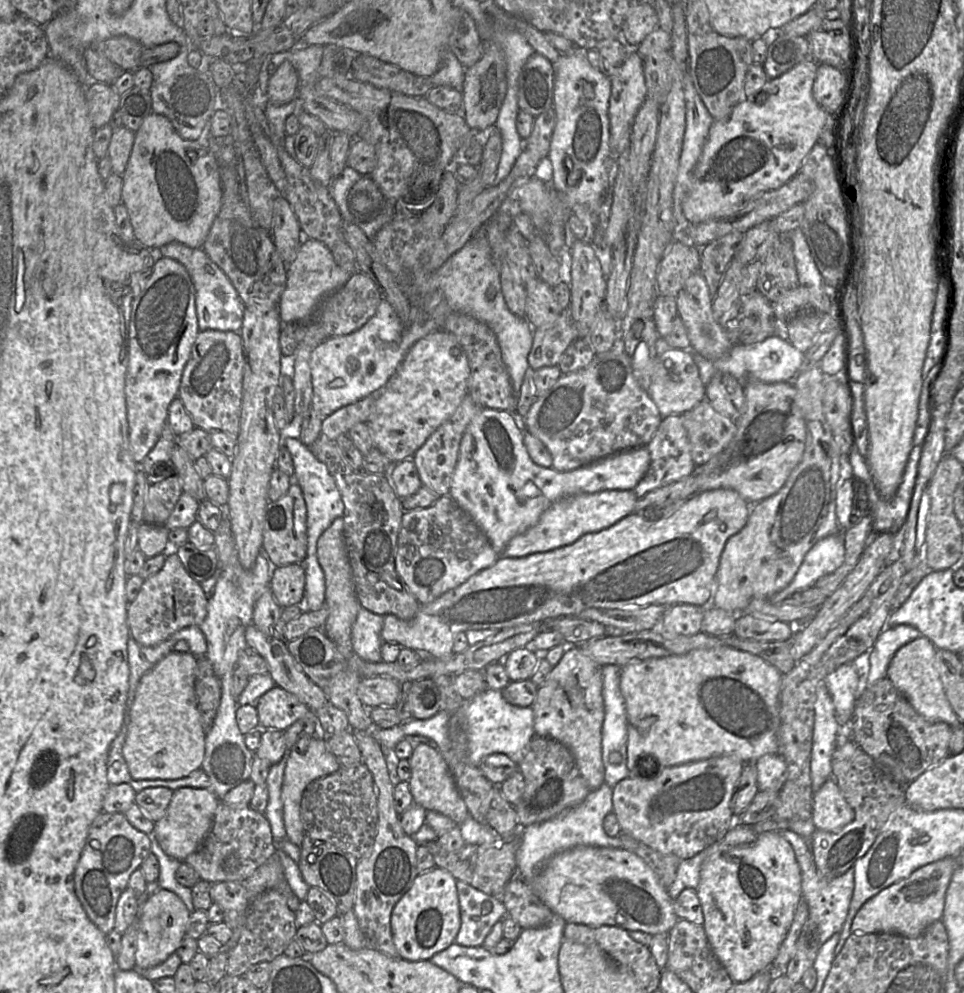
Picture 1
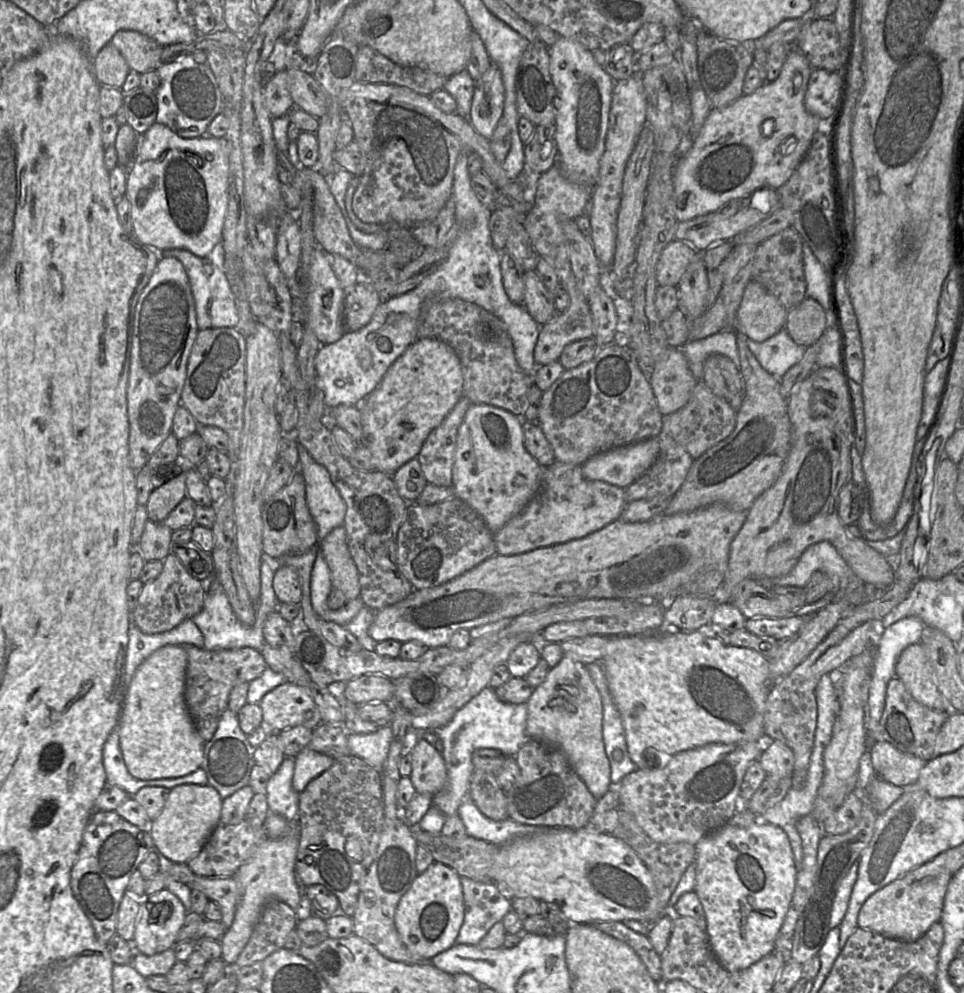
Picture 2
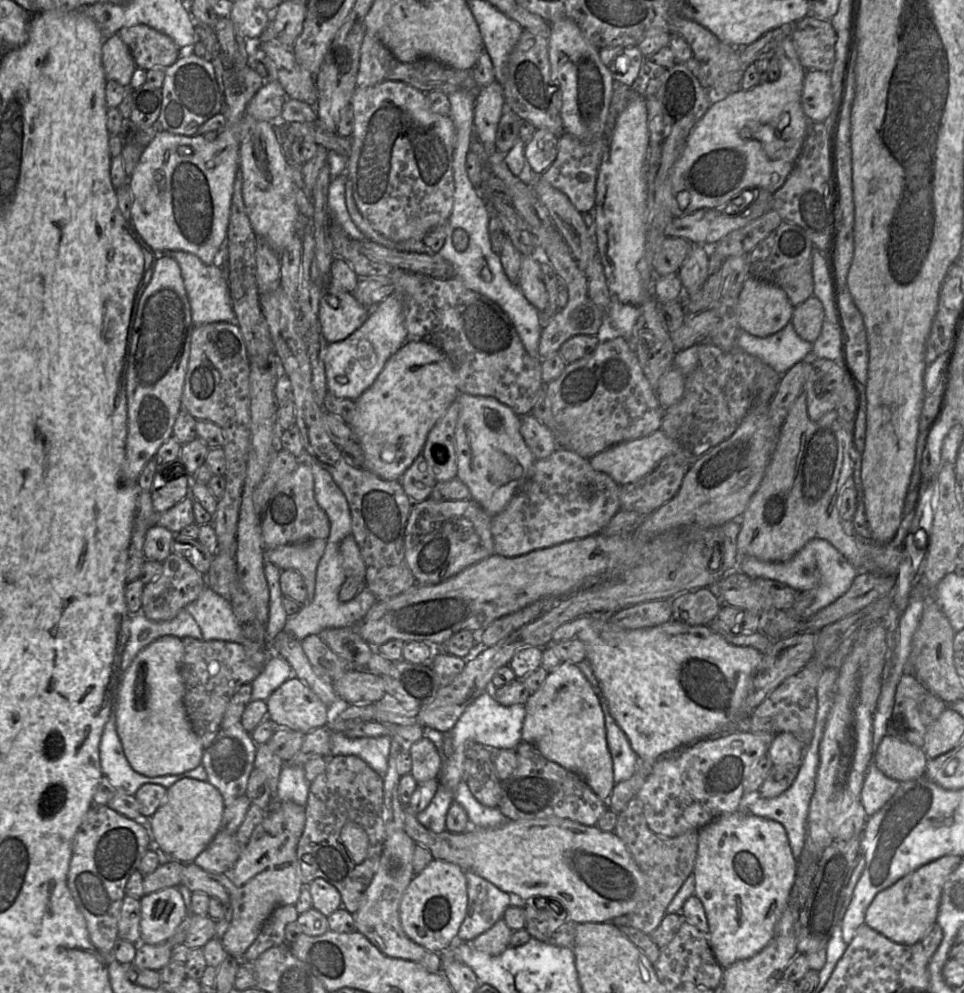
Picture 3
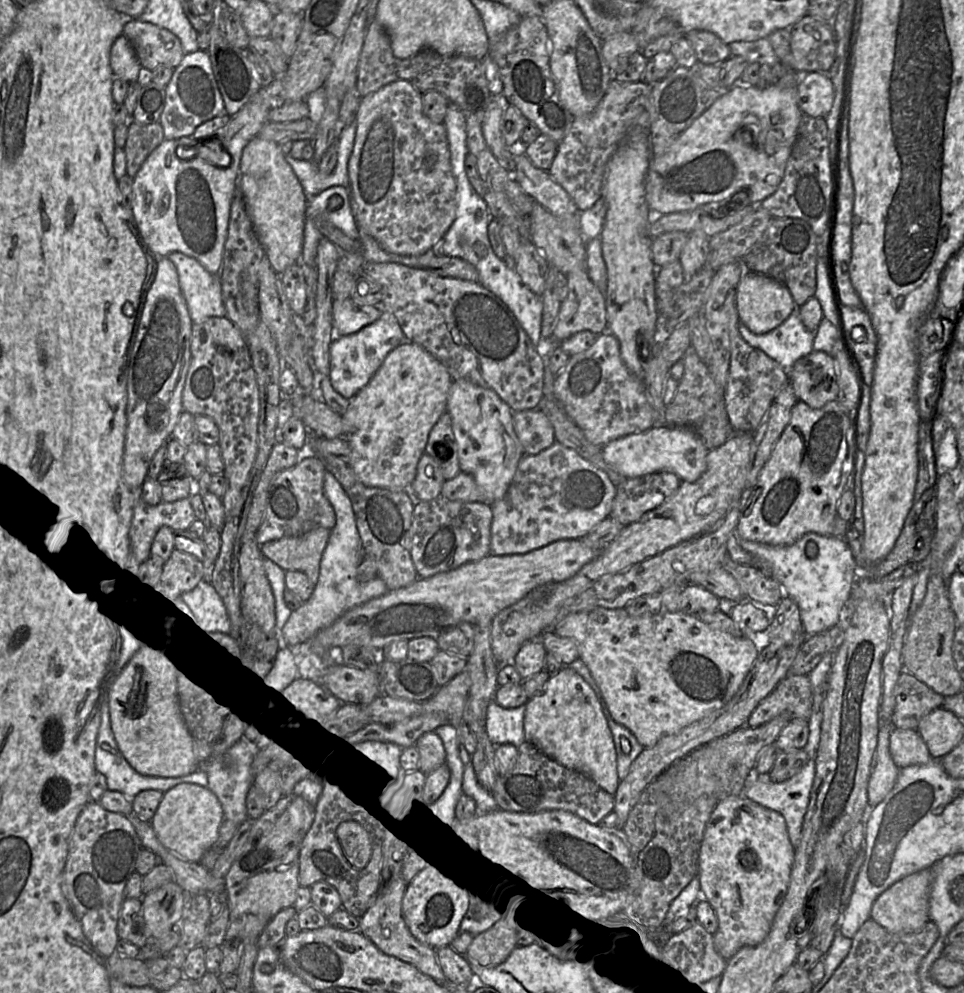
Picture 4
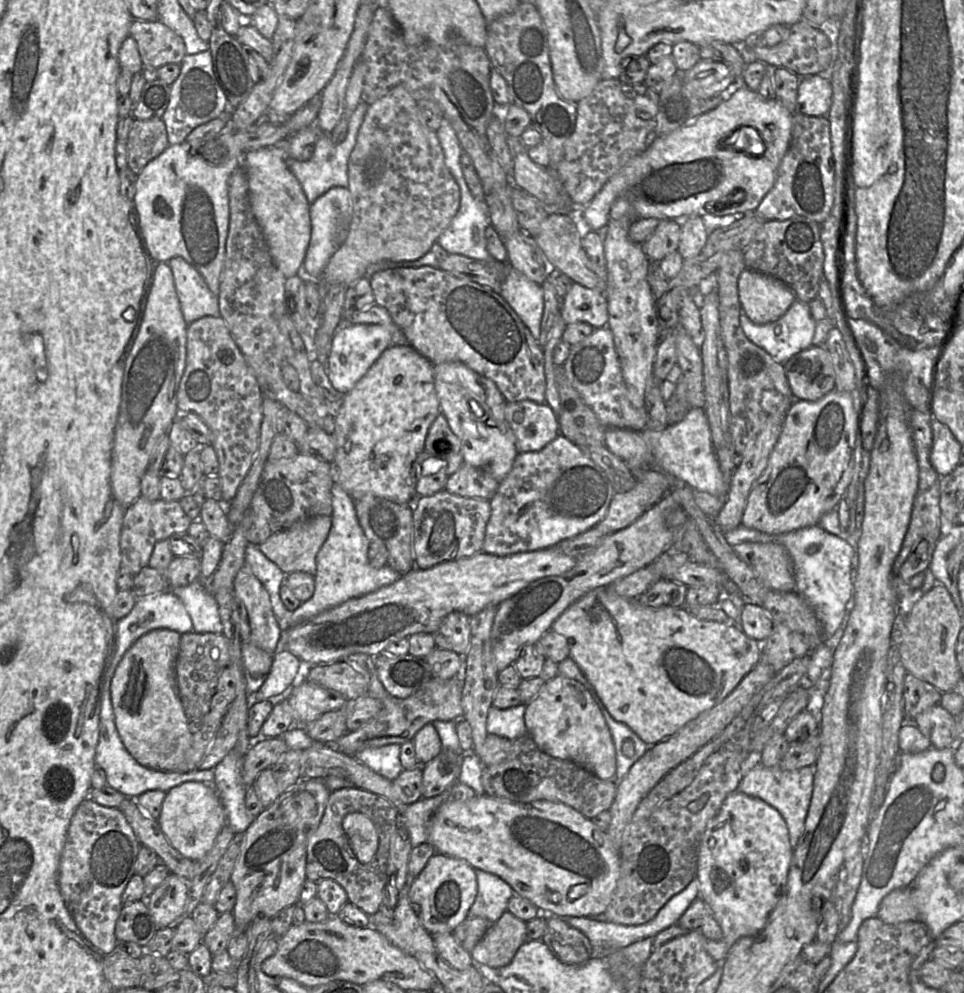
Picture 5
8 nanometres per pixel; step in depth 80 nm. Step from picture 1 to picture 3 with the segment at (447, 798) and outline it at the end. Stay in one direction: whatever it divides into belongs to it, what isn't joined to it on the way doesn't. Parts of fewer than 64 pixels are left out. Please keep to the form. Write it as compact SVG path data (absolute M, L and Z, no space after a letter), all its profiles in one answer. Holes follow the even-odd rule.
M422 737L410 748L412 758L411 774L417 783L439 778L442 770L441 757L434 743Z

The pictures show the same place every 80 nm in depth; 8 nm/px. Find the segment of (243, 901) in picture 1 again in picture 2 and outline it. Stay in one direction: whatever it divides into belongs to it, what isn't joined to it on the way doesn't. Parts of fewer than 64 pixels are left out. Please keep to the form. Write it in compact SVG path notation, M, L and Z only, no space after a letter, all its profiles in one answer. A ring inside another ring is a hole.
M195 876L192 883L188 883L186 885L188 885L191 890L196 889L204 893L209 901L215 901L221 909L221 922L226 926L227 929L232 925L238 900L238 886L233 877Z

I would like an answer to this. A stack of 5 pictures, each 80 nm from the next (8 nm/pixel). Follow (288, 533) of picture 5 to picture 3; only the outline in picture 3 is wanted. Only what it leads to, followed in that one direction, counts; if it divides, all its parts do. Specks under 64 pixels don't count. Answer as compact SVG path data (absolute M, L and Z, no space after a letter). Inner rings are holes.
M315 538L266 550L265 559L281 570L300 573L306 586L307 601L310 602L314 597L317 566L325 547L325 539Z

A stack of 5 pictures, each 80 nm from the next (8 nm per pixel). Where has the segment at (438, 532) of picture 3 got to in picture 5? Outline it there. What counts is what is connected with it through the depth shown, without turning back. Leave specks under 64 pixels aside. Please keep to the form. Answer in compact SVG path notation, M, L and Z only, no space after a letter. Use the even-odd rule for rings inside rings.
M441 490L432 496L419 496L413 506L412 550L415 567L429 569L445 561L454 561L482 552L490 501L468 498Z

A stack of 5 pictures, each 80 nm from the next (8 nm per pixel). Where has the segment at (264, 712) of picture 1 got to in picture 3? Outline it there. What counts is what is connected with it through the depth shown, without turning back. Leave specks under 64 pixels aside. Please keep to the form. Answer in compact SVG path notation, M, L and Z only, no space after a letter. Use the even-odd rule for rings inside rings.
M295 676L280 685L265 702L267 717L277 725L277 728L290 728L303 734L327 725L333 714L333 709L327 707L303 681Z

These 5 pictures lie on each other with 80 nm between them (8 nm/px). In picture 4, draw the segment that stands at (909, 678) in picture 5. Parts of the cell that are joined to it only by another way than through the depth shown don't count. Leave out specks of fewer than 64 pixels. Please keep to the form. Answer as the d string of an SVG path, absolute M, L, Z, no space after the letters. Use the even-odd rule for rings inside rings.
M904 670L895 687L895 701L891 718L893 727L917 729L924 716L942 707L944 696Z

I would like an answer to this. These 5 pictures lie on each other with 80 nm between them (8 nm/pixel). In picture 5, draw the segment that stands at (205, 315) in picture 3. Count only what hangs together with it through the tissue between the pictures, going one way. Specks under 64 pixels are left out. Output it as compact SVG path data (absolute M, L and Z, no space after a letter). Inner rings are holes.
M182 257L171 258L167 262L172 270L176 293L180 302L184 320L190 323L204 316L220 316L218 296L206 284L201 274Z

